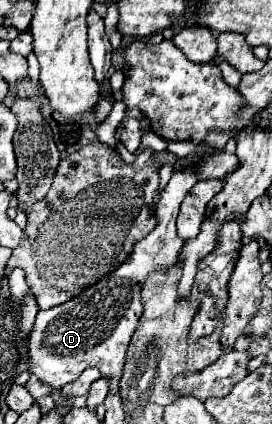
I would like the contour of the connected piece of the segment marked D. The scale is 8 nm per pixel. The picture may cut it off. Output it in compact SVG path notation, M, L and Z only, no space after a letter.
M216 131L208 133L204 139L206 151L196 153L194 157L190 157L190 163L178 167L172 173L172 179L162 189L162 197L158 201L158 219L160 219L158 227L146 239L134 245L134 255L130 255L130 259L126 259L126 263L122 263L122 267L118 267L114 275L108 275L106 279L98 281L94 287L88 287L76 299L70 299L46 311L38 311L38 319L34 323L34 331L30 333L30 343L28 343L30 373L36 373L44 383L50 383L54 389L62 389L66 383L72 383L86 367L98 367L110 383L108 393L110 395L118 393L118 381L122 375L126 349L142 315L142 301L140 301L142 283L146 281L146 275L172 267L178 261L178 253L184 241L178 239L174 231L174 223L186 191L190 191L190 187L198 181L192 169L206 155L222 151L230 137L232 135L228 133L216 133Z

